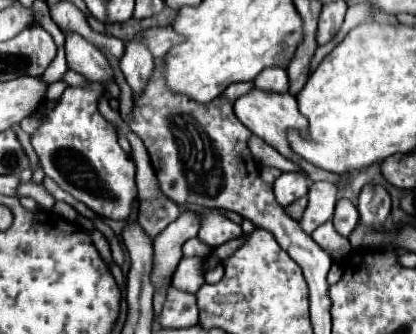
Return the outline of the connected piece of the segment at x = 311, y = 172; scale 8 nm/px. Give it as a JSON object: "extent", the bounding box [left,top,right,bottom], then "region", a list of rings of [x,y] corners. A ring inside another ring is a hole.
{"extent":[234,88,342,182],"region":[[[252,88],[252,92],[240,96],[236,102],[234,102],[234,114],[236,118],[240,118],[246,128],[260,136],[264,142],[268,142],[270,146],[274,146],[282,156],[294,160],[296,164],[300,164],[308,176],[316,182],[316,180],[328,180],[328,182],[340,182],[342,176],[332,176],[328,172],[320,172],[318,168],[312,168],[310,164],[304,164],[302,160],[296,160],[296,156],[292,156],[292,152],[288,152],[288,142],[284,140],[284,132],[288,128],[296,128],[296,130],[304,130],[308,124],[304,120],[304,116],[300,116],[298,112],[298,104],[296,104],[296,98],[290,94],[290,92],[284,92],[284,94],[278,94],[278,92],[268,92],[268,90],[260,90],[260,88]]]}

